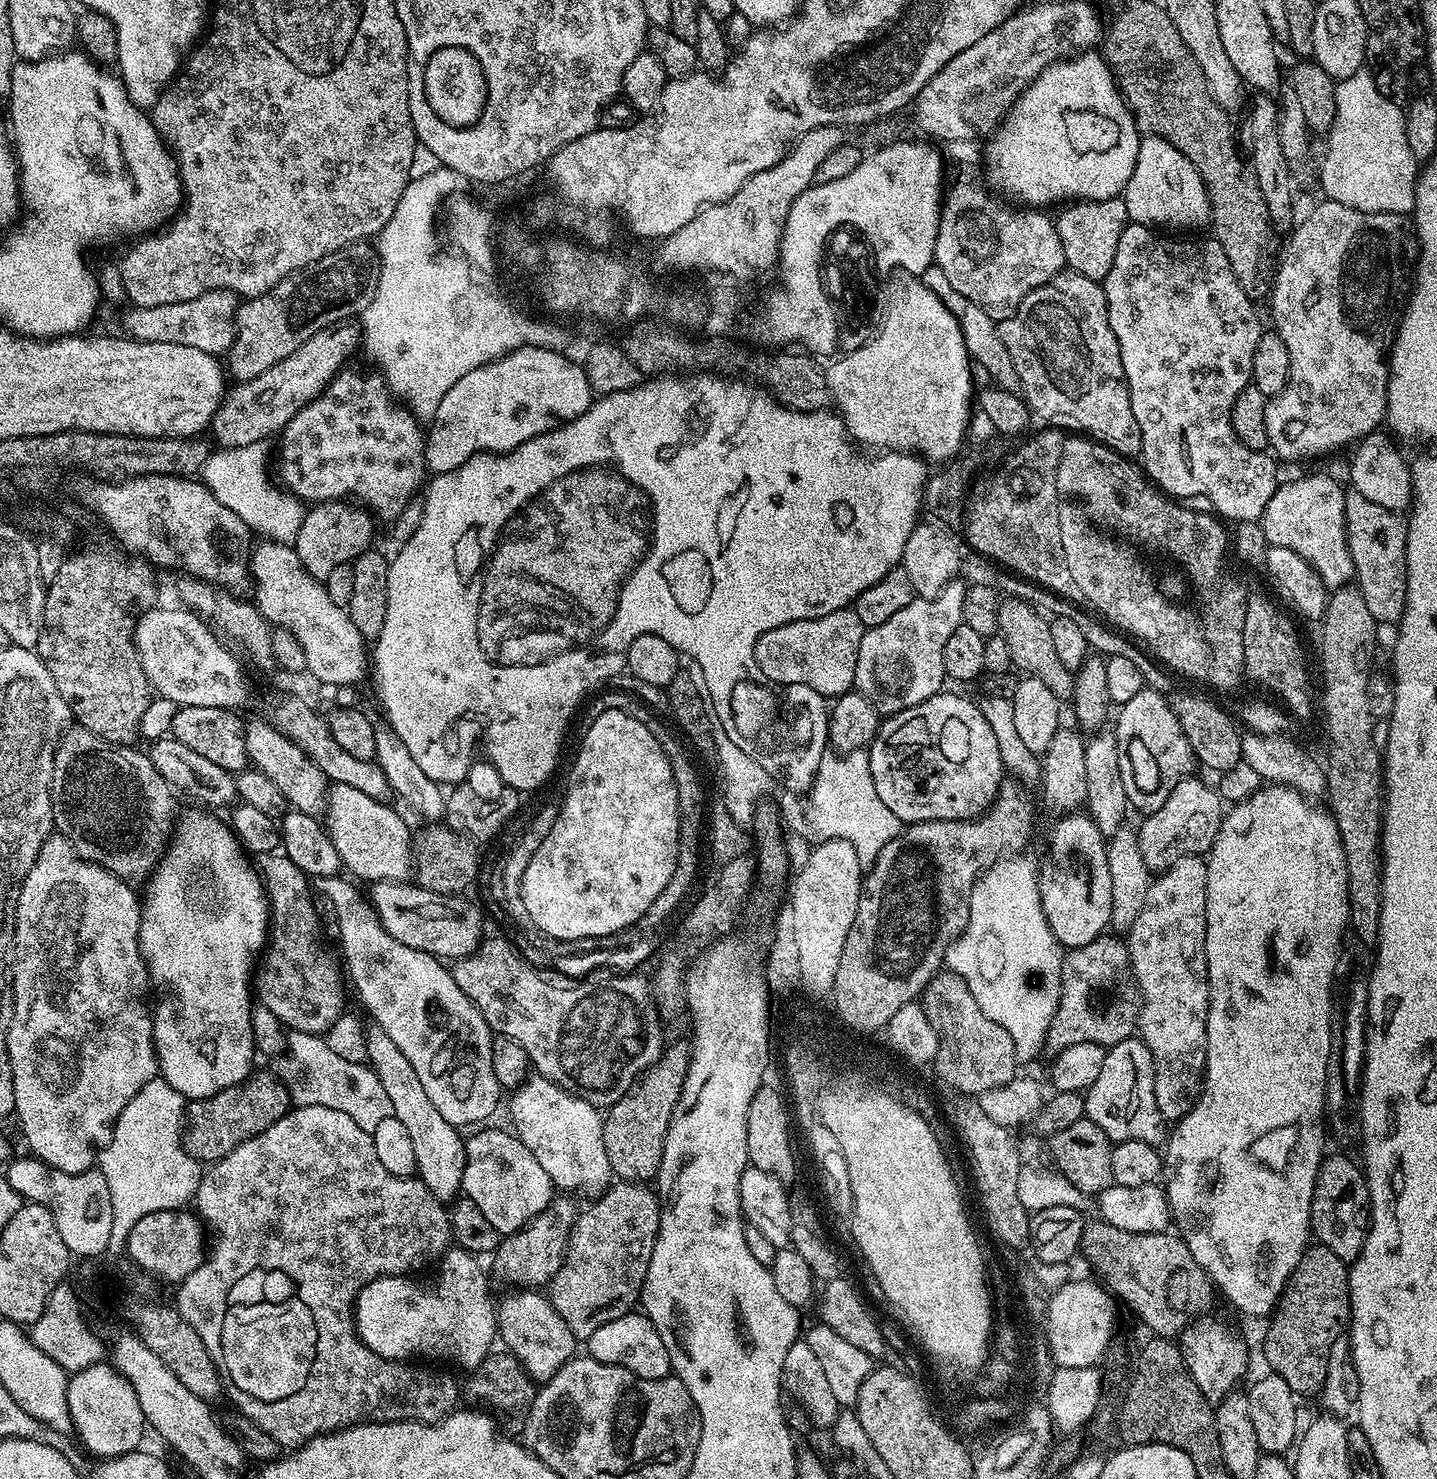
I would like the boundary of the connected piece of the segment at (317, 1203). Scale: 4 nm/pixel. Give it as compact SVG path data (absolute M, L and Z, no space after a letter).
M320 1105L293 1107L282 1118L278 1118L278 1122L274 1122L274 1126L270 1126L266 1130L262 1130L262 1134L242 1142L234 1150L230 1150L230 1154L215 1161L209 1168L212 1169L209 1172L207 1169L200 1177L200 1185L194 1197L194 1205L196 1204L194 1212L206 1225L209 1233L211 1233L210 1231L216 1232L216 1249L213 1252L211 1249L205 1255L202 1264L175 1289L177 1290L176 1301L174 1301L175 1309L180 1312L182 1319L186 1322L192 1320L192 1316L196 1316L196 1308L216 1308L216 1312L220 1312L220 1296L224 1296L224 1284L228 1284L228 1272L240 1272L240 1276L244 1276L244 1272L252 1272L252 1268L260 1268L260 1272L280 1272L280 1276L272 1276L272 1280L276 1280L276 1284L268 1284L268 1276L260 1276L260 1284L264 1284L264 1288L256 1288L256 1284L252 1284L252 1280L248 1280L248 1300L264 1300L264 1304L260 1304L260 1308L244 1308L244 1312L240 1312L240 1320L236 1320L236 1324L228 1324L227 1321L224 1321L224 1332L232 1334L232 1340L226 1338L226 1342L236 1344L234 1354L240 1354L240 1348L244 1348L244 1336L248 1336L248 1332L244 1332L244 1324L248 1324L248 1328L256 1328L256 1336L260 1336L260 1328L264 1328L264 1332L268 1332L268 1340L272 1340L272 1344L276 1344L276 1340L280 1340L280 1360L276 1360L276 1348L260 1348L260 1352L256 1352L256 1356L252 1356L252 1360L248 1360L248 1364L252 1364L252 1372L248 1372L248 1374L246 1374L246 1356L240 1354L240 1384L244 1384L242 1376L248 1376L248 1384L252 1384L252 1378L258 1378L256 1398L251 1397L252 1392L244 1392L244 1388L240 1388L240 1384L236 1384L236 1376L232 1376L232 1372L228 1372L228 1356L224 1356L224 1348L228 1348L228 1344L224 1344L222 1330L214 1336L216 1342L203 1342L218 1370L225 1395L229 1396L233 1402L232 1406L239 1411L248 1402L258 1404L256 1406L258 1410L252 1412L252 1420L266 1434L270 1434L271 1438L276 1439L281 1446L288 1450L299 1448L301 1444L313 1440L315 1436L325 1436L327 1432L334 1432L354 1424L398 1422L399 1420L415 1420L417 1424L436 1424L440 1420L446 1419L449 1412L457 1407L458 1384L440 1372L427 1372L424 1368L408 1368L412 1366L404 1362L383 1360L362 1343L356 1334L354 1323L356 1296L367 1284L374 1282L379 1276L407 1276L419 1273L416 1272L419 1268L426 1267L431 1260L432 1263L439 1261L450 1247L452 1226L449 1213L446 1211L445 1205L437 1200L436 1195L425 1186L423 1180L411 1176L390 1174L390 1170L386 1170L386 1166L382 1166L382 1161L378 1159L378 1150L374 1150L374 1138L370 1132L358 1126L358 1123L354 1122L350 1115Z

